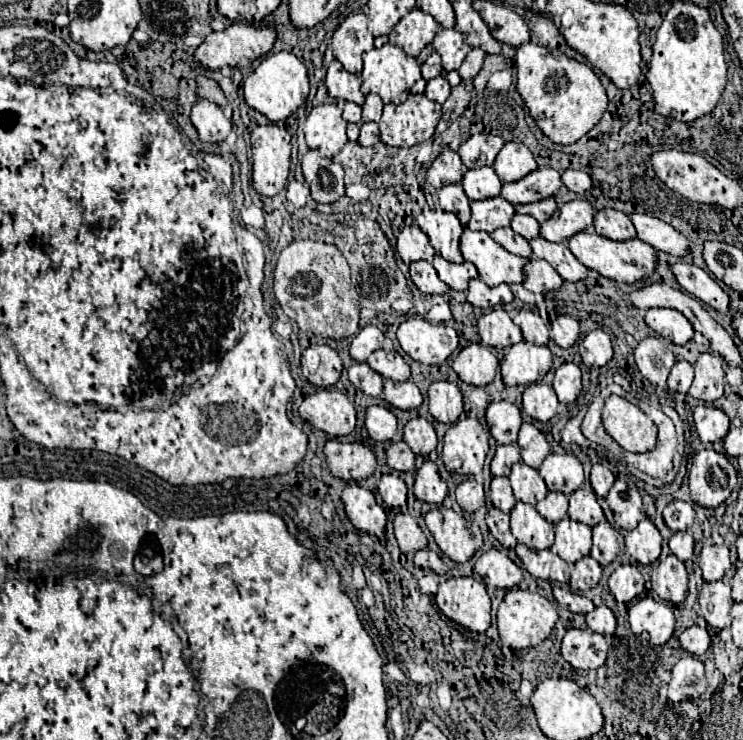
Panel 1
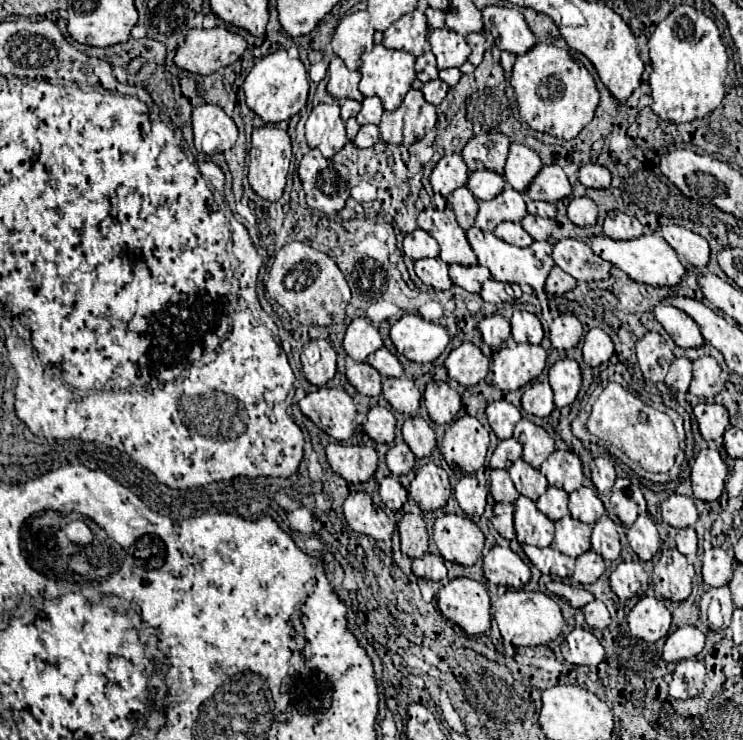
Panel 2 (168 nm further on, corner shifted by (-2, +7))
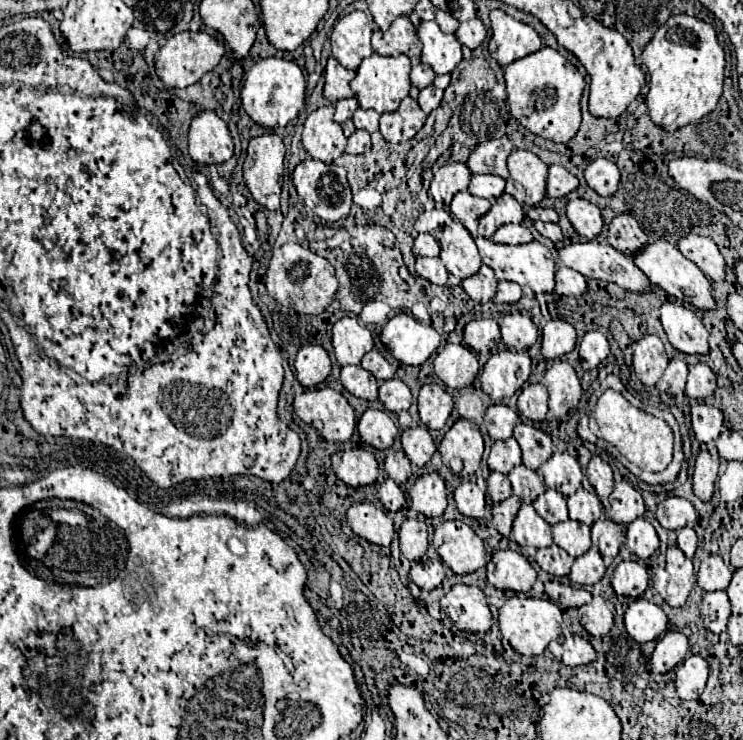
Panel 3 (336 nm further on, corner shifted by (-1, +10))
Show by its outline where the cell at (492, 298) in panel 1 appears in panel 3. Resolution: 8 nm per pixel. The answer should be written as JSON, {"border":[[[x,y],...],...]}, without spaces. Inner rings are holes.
{"border":[[[499,282],[497,284],[497,294],[495,294],[495,302],[507,302],[513,304],[521,298],[521,286],[515,282]]]}

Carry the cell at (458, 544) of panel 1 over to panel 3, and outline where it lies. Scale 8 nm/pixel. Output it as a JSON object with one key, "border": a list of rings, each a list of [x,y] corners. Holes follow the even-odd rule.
{"border":[[[443,520],[435,528],[433,546],[455,574],[469,574],[485,566],[485,544],[463,520]]]}

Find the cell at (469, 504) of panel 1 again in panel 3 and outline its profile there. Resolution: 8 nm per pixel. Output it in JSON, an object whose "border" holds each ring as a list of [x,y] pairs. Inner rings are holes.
{"border":[[[461,480],[461,484],[455,488],[455,504],[457,510],[463,516],[469,518],[481,518],[483,516],[483,508],[485,508],[485,496],[483,492],[477,488],[475,482],[471,480]]]}

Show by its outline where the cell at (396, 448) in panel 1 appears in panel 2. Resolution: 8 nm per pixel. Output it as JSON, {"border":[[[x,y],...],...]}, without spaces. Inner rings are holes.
{"border":[[[400,441],[386,453],[386,465],[394,475],[408,475],[414,467],[414,453],[404,441]]]}

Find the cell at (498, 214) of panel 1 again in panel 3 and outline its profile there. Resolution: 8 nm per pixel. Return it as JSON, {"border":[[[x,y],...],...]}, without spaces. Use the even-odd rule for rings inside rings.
{"border":[[[501,194],[499,198],[495,198],[491,202],[491,210],[479,220],[477,234],[491,238],[499,226],[503,226],[507,222],[517,224],[517,222],[523,222],[523,218],[525,218],[523,206],[511,194]]]}

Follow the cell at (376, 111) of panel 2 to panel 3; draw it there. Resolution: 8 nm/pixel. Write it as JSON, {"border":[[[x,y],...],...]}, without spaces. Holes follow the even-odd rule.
{"border":[[[357,110],[353,114],[353,122],[357,128],[363,128],[363,130],[369,130],[369,132],[375,132],[379,128],[379,114],[375,110]]]}

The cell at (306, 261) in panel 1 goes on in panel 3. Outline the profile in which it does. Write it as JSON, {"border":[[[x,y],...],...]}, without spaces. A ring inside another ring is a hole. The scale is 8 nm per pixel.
{"border":[[[283,244],[273,250],[265,286],[269,296],[273,296],[281,306],[293,308],[297,314],[321,314],[335,300],[339,280],[335,278],[335,268],[315,252],[303,248],[301,244]]]}

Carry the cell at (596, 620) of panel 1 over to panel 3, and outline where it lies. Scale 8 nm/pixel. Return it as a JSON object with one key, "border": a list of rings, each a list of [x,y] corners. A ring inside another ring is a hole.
{"border":[[[601,596],[579,608],[579,622],[591,636],[605,636],[613,626],[613,614]]]}

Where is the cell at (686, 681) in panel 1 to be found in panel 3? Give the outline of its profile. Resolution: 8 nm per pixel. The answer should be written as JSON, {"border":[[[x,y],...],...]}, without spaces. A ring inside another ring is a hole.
{"border":[[[693,654],[685,658],[679,666],[675,666],[675,688],[677,696],[683,700],[695,700],[705,690],[709,666],[705,658],[699,654]]]}

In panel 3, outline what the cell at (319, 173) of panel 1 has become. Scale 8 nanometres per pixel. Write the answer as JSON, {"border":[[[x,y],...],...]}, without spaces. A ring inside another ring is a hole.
{"border":[[[307,156],[303,162],[297,164],[293,172],[293,184],[297,188],[299,198],[305,202],[307,208],[313,210],[321,220],[325,222],[337,222],[349,214],[351,208],[351,188],[347,184],[345,168],[337,164],[325,164],[321,160],[315,160]]]}

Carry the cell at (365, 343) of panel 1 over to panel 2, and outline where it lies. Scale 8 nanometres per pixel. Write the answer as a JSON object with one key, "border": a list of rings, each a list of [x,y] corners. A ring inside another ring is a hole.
{"border":[[[358,317],[346,327],[342,347],[348,357],[352,357],[356,363],[362,363],[370,353],[382,347],[382,337],[368,319]]]}

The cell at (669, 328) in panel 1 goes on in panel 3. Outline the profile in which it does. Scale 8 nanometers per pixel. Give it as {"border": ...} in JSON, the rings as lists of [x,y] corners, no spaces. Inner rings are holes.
{"border":[[[665,302],[659,308],[659,320],[665,328],[665,334],[673,348],[685,354],[707,354],[709,344],[703,322],[697,318],[697,314],[683,304]]]}

